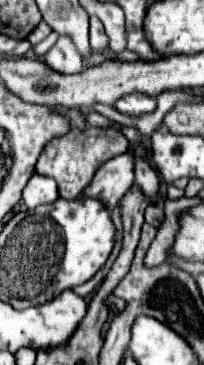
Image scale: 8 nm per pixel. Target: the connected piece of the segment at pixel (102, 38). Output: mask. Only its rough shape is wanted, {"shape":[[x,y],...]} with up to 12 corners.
{"shape":[[90,17],[90,47],[104,51],[108,37],[98,17]]}

